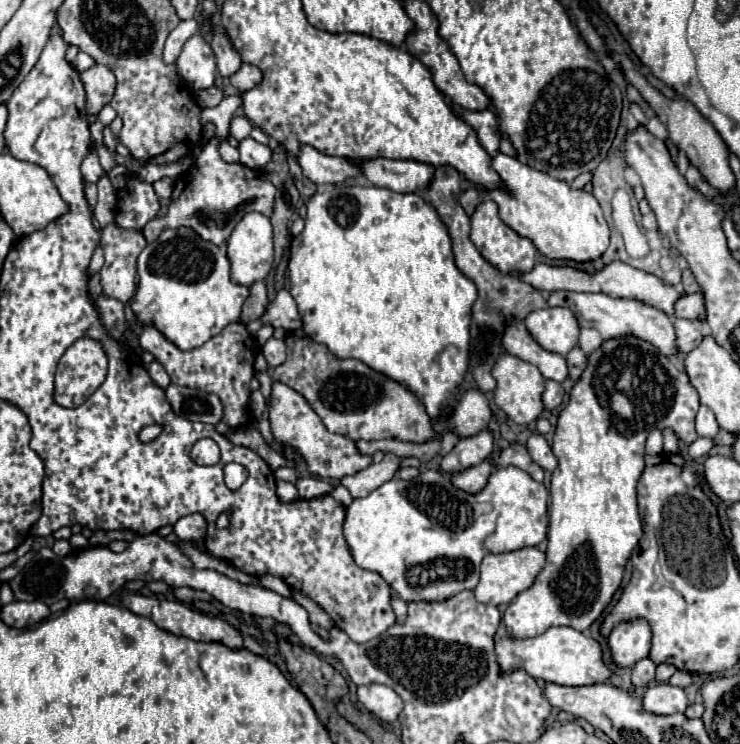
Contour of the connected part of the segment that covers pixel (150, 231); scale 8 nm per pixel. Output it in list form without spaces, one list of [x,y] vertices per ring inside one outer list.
[[[233,95],[233,97],[225,97],[217,107],[211,107],[207,111],[203,109],[201,121],[215,123],[217,133],[207,143],[203,153],[199,155],[199,159],[195,161],[195,167],[187,169],[181,177],[175,179],[171,205],[169,205],[167,213],[157,215],[155,219],[149,221],[149,225],[143,227],[143,235],[145,235],[147,243],[155,241],[165,229],[189,227],[201,239],[211,241],[215,245],[223,245],[243,215],[257,211],[257,213],[271,217],[273,207],[275,207],[275,191],[277,191],[275,185],[259,169],[249,169],[241,163],[225,163],[217,151],[219,139],[229,135],[229,121],[239,105],[241,105],[239,95]]]

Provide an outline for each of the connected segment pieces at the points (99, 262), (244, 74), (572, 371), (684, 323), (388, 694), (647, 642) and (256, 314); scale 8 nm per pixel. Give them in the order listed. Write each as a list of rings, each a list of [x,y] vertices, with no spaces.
[[[98,245],[94,251],[90,264],[87,268],[88,275],[92,276],[95,273],[97,273],[103,266],[103,263],[104,263],[103,249],[100,245]]]
[[[243,63],[241,69],[239,69],[239,73],[235,73],[235,77],[231,77],[231,85],[237,91],[243,93],[243,91],[249,91],[249,89],[257,87],[261,83],[261,79],[263,79],[263,73],[257,67]]]
[[[573,347],[567,355],[567,369],[569,369],[569,377],[575,381],[579,379],[579,373],[583,373],[583,365],[587,365],[587,355],[581,351],[581,347]]]
[[[673,319],[673,327],[675,327],[675,335],[677,335],[675,345],[677,345],[679,353],[689,353],[703,339],[703,325],[701,325],[701,321]]]
[[[381,683],[359,687],[357,697],[375,717],[379,717],[385,723],[393,723],[403,709],[401,697],[391,687],[381,685]]]
[[[629,621],[617,625],[607,639],[611,661],[617,667],[633,667],[637,661],[649,655],[651,647],[651,629],[647,621]]]
[[[257,281],[249,287],[249,297],[243,303],[243,311],[241,311],[241,323],[247,325],[253,319],[259,319],[267,307],[269,299],[267,299],[267,291],[265,291],[265,283]]]

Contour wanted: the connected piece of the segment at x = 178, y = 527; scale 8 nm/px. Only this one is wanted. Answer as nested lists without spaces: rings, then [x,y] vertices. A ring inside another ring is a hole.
[[[193,513],[193,515],[187,515],[187,517],[181,517],[175,525],[173,525],[173,531],[179,539],[183,541],[203,541],[205,539],[205,533],[207,533],[207,523],[203,519],[203,515],[199,513]]]

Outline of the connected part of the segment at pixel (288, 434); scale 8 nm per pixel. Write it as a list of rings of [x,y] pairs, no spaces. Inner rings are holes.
[[[279,381],[273,383],[271,403],[269,403],[269,421],[271,421],[273,437],[277,443],[281,443],[285,457],[293,459],[295,455],[299,455],[305,461],[307,471],[315,477],[341,479],[345,475],[353,475],[353,473],[369,467],[373,461],[369,455],[359,453],[359,449],[355,447],[355,441],[351,441],[343,435],[329,433],[325,429],[325,425],[321,423],[319,415],[305,401],[305,397]]]

